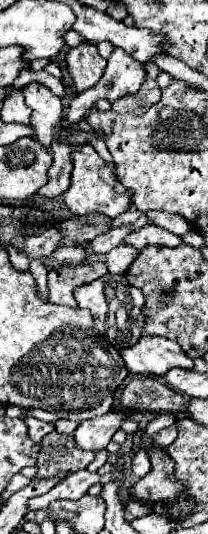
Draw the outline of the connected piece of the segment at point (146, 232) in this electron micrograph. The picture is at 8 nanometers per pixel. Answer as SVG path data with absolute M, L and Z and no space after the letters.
M147 224L135 232L129 232L127 238L123 240L123 244L129 244L137 250L143 250L143 246L149 246L149 244L169 244L169 246L179 246L181 244L181 238L179 236L173 236L171 232L159 228L159 226L153 226L153 224Z

